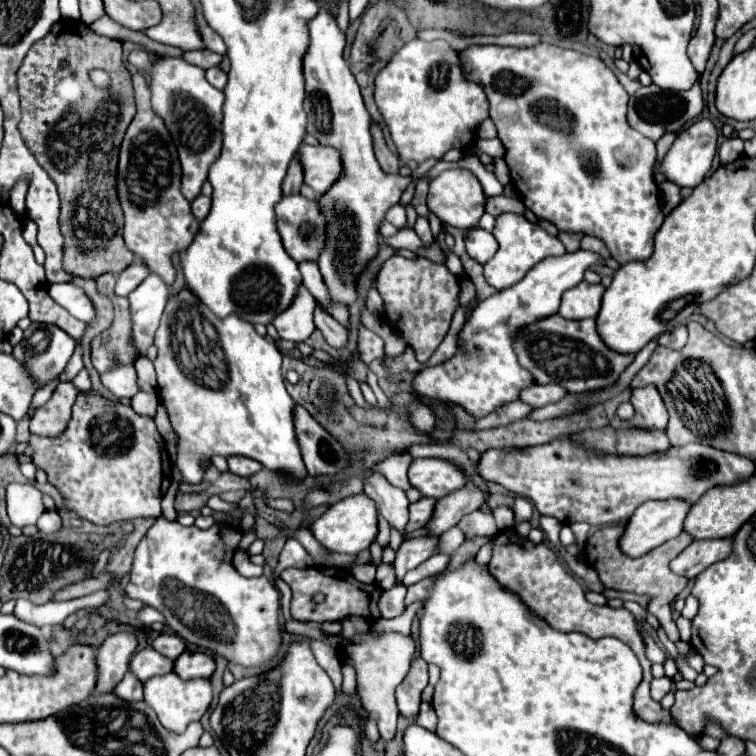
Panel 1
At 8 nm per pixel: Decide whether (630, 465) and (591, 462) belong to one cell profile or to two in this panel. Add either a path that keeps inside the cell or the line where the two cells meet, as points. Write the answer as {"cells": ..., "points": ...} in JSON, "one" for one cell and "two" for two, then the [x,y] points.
{"cells":"one","points":[[611,472]]}

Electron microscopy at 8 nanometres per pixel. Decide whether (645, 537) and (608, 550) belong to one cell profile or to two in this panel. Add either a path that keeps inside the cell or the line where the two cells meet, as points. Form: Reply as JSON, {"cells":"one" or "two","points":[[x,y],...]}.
{"cells":"two","points":[[625,523],[624,533],[620,536],[618,546],[630,558],[645,556],[654,548],[669,543],[670,540],[683,534]]}

